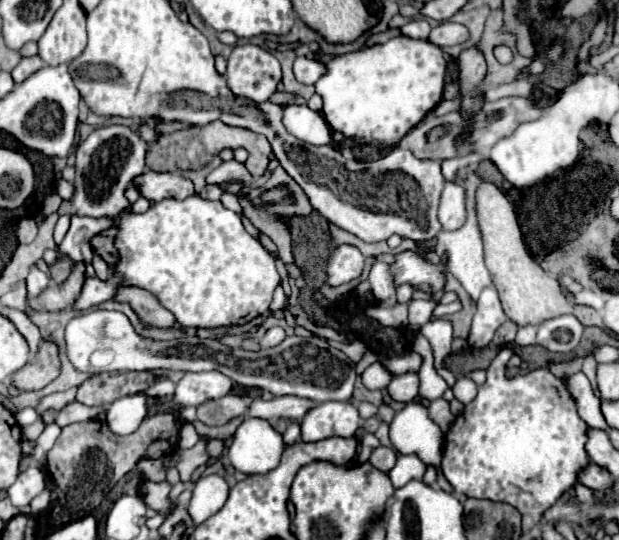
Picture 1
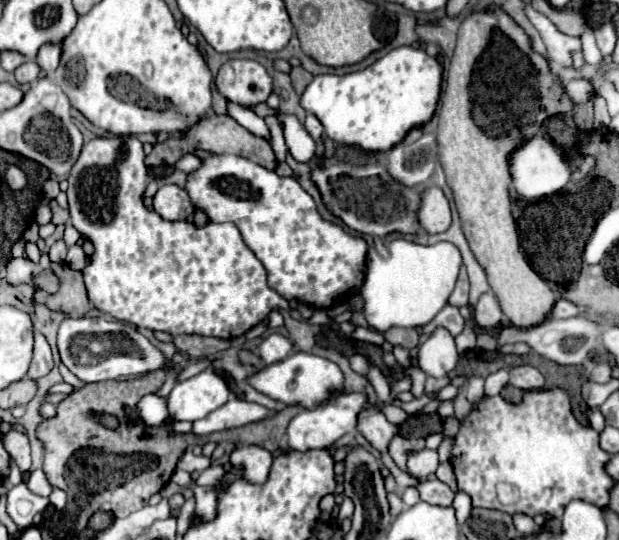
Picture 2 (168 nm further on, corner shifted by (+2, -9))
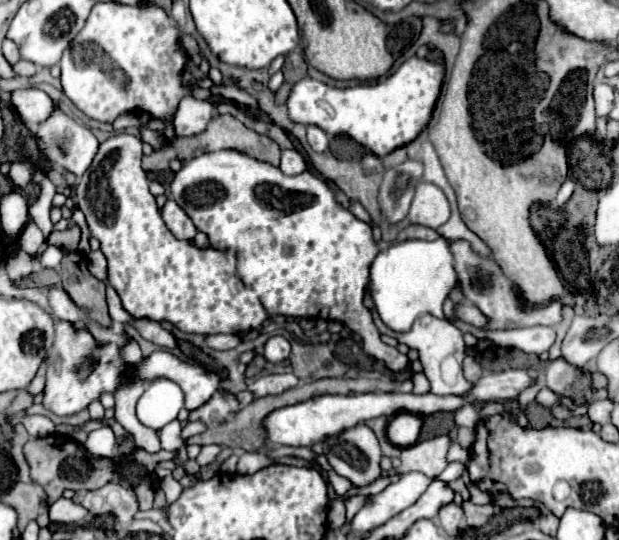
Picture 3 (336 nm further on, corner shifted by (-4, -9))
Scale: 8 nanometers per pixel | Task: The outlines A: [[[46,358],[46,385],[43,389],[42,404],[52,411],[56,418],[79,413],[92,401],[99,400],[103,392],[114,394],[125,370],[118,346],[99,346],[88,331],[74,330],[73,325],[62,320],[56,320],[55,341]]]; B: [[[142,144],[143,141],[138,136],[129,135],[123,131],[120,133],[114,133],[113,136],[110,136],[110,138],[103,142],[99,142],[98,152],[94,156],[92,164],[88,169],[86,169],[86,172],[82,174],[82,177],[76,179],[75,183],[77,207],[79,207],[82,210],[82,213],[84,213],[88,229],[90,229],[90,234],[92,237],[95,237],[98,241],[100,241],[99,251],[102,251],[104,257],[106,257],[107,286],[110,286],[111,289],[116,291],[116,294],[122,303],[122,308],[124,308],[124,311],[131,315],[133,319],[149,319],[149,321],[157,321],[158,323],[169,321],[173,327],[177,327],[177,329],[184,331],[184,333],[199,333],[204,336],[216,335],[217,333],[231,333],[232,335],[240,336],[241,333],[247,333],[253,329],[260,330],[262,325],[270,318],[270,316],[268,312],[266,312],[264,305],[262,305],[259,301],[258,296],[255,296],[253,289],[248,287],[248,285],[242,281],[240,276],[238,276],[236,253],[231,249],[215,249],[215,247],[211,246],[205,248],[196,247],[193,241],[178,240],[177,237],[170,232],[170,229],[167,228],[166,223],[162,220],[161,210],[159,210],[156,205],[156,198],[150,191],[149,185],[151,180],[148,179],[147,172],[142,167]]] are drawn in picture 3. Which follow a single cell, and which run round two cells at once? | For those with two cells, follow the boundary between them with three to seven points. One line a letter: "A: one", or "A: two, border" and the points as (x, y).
A: one
B: one

